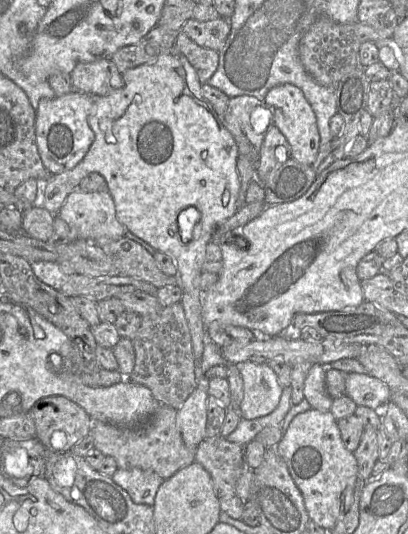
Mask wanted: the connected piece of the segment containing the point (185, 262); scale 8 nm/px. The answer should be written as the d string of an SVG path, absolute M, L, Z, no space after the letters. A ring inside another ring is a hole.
M176 43L175 46L162 53L156 62L152 64L142 64L137 67L125 70L122 73L122 78L123 86L121 88L111 91L104 96L93 96L93 106L89 114L89 124L95 133L94 142L91 144L82 160L74 168L59 174L50 174L44 183L42 183L42 206L52 214L56 215L65 202L67 196L78 188L80 181L88 173L98 172L104 177L107 182L109 193L114 201L116 217L118 221L123 224L128 231L150 244L155 250L170 254L175 260L179 286L183 292L183 296L180 302L183 306L185 318L191 334L192 349L196 367L196 365L199 365L199 362L202 358L206 342L211 341L208 338L208 334L206 333L206 326L204 325L201 317L203 294L199 288L199 279L200 275L202 274L202 266L206 257L206 247L211 241L213 232L220 223L232 217L239 209L238 195L240 190L240 180L237 172L237 158L239 156L238 148L233 136L225 127L223 119L218 116L212 105L203 97L201 93L202 84L198 79L197 73L187 58L177 49ZM190 207L196 208L196 210L198 210L200 213L200 217L192 229L191 237L187 239L186 235L190 234L187 233L185 221L183 221L183 225L179 226L179 214Z

